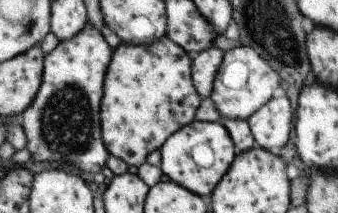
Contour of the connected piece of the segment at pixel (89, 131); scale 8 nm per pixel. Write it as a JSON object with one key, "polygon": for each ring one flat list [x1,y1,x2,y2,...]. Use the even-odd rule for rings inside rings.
{"polygon":[[87,22,75,37,61,40,53,51,44,55,39,91,19,117,28,139,26,148,33,153,33,159,63,163,65,169,76,165,85,171,101,172,110,154,100,130,100,103,112,52,102,30]]}

